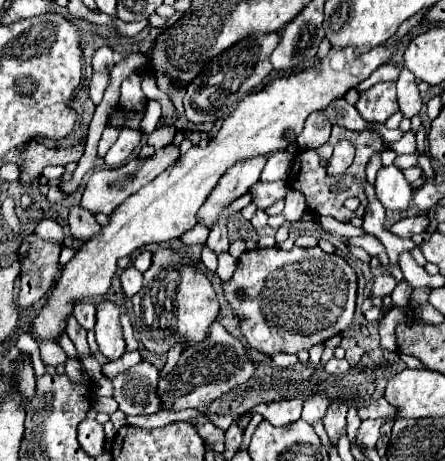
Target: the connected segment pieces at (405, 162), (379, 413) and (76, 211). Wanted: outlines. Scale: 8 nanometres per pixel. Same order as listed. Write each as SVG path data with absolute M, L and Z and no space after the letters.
M416 152L413 155L398 155L397 160L395 160L395 164L397 164L401 170L403 170L403 168L411 168L411 166L417 166L417 168L421 168L421 166L419 166L419 156L419 152Z
M379 398L377 402L373 402L371 406L365 406L365 408L359 408L359 418L365 420L365 418L393 418L395 416L395 408L385 400L385 398Z
M79 204L69 210L69 224L71 224L71 228L69 228L71 234L81 242L89 240L91 236L95 236L101 230L101 226L95 222L93 214L89 210L81 208Z

